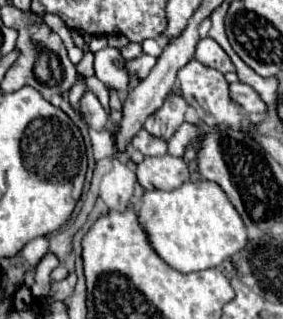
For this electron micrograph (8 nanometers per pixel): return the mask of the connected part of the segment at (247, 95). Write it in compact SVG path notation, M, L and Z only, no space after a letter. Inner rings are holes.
M239 81L237 83L231 83L229 85L229 95L231 95L231 101L235 101L239 107L243 107L249 113L265 113L267 111L265 103L245 83L239 83Z

